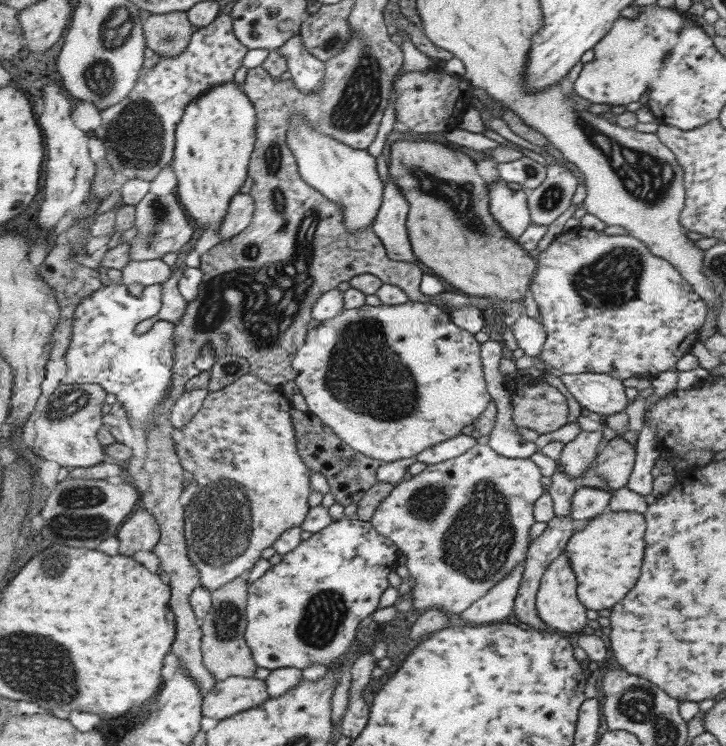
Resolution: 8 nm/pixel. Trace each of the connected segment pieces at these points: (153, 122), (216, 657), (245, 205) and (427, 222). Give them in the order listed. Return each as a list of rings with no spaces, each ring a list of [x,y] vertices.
[[[227,10],[211,25],[198,29],[192,36],[188,48],[181,54],[173,58],[159,56],[159,60],[149,70],[143,70],[139,84],[123,101],[100,110],[103,122],[94,130],[93,136],[104,142],[105,160],[111,163],[113,172],[123,175],[127,180],[141,178],[152,181],[157,179],[164,168],[173,162],[176,130],[189,104],[211,89],[231,82],[235,78],[235,72],[241,68],[243,58],[249,49],[237,38],[233,30],[233,17]]]
[[[239,577],[228,582],[223,588],[214,590],[212,592],[213,608],[201,621],[204,630],[202,638],[204,664],[218,682],[237,676],[253,678],[258,667],[253,658],[252,647],[246,641],[250,585],[247,579]]]
[[[237,193],[232,205],[229,206],[229,214],[225,215],[224,225],[218,234],[221,243],[237,237],[237,234],[241,234],[243,230],[247,229],[253,221],[255,210],[255,198],[251,196],[251,193]]]
[[[402,139],[391,146],[388,166],[390,177],[397,182],[411,206],[407,226],[414,254],[431,274],[442,277],[467,295],[508,302],[525,300],[539,268],[537,257],[532,258],[529,251],[517,239],[505,234],[501,223],[493,218],[489,210],[489,187],[477,172],[475,161],[435,141]]]

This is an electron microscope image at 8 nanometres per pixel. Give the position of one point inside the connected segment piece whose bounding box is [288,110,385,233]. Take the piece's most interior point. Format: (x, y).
(347, 176)

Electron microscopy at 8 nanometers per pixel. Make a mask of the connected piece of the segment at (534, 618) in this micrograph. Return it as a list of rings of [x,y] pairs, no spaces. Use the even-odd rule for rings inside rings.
[[[555,516],[547,522],[547,530],[538,538],[533,541],[529,547],[526,558],[526,569],[524,572],[524,579],[522,580],[519,596],[516,598],[514,614],[523,623],[530,625],[533,629],[538,631],[546,631],[547,624],[538,614],[536,607],[536,598],[540,589],[541,581],[543,580],[546,570],[549,565],[561,554],[566,548],[568,542],[572,539],[579,522],[572,516]]]

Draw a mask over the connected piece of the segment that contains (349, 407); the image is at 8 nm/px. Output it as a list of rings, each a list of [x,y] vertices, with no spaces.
[[[411,300],[406,303],[399,304],[399,306],[361,306],[355,310],[343,310],[343,313],[333,320],[315,323],[309,331],[305,344],[296,352],[292,360],[292,366],[298,370],[297,387],[306,398],[310,412],[315,413],[323,422],[327,423],[345,444],[352,446],[354,450],[369,456],[369,458],[382,460],[385,463],[416,458],[427,448],[461,436],[463,428],[473,424],[489,408],[489,402],[494,400],[485,378],[482,343],[475,340],[474,334],[457,326],[457,323],[453,323],[452,316],[443,307]]]

